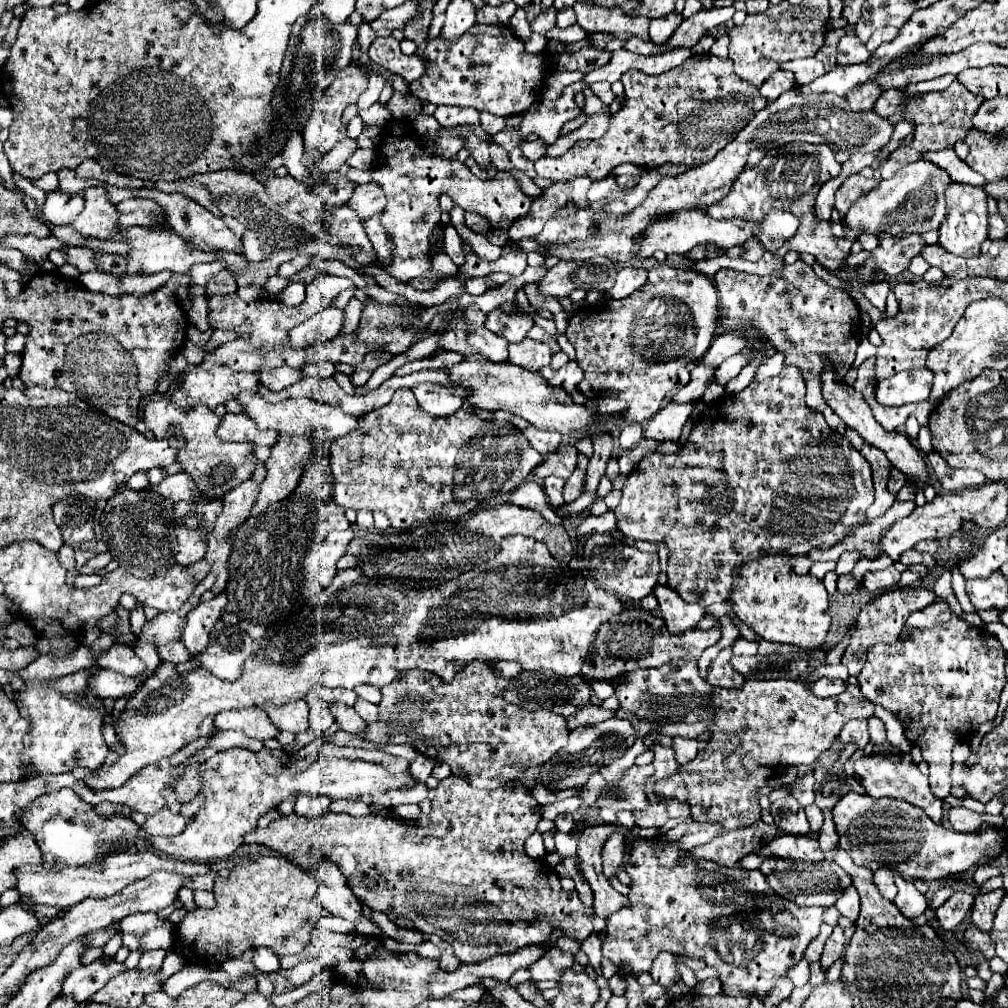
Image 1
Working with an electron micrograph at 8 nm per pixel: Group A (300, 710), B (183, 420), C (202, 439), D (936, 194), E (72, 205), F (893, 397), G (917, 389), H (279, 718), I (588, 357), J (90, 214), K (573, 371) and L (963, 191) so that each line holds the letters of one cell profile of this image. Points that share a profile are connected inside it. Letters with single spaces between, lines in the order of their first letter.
A H
B C
D
E
F G
I
J
K
L

